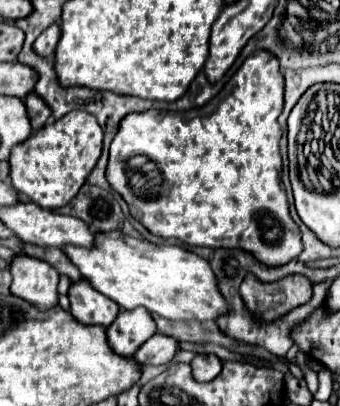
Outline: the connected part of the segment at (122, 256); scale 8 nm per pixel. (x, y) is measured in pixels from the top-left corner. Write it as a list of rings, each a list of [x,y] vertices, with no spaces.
[[[113,230],[113,232],[99,232],[97,240],[93,240],[93,248],[63,248],[65,254],[69,254],[69,260],[79,268],[85,280],[89,284],[117,302],[123,310],[133,310],[133,308],[147,308],[149,312],[155,312],[167,320],[217,320],[221,314],[227,312],[227,304],[223,296],[217,290],[217,278],[209,266],[207,260],[199,258],[193,252],[183,250],[181,246],[175,244],[153,244],[141,238],[131,238],[123,236],[123,232]]]

